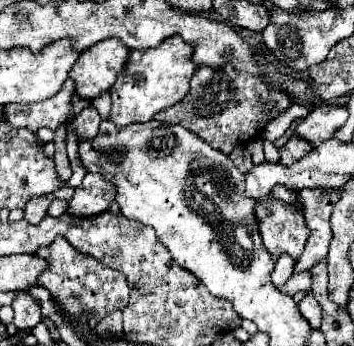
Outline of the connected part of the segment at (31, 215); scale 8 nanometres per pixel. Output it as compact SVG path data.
M54 193L54 195L44 195L44 197L34 197L32 201L28 201L28 205L26 205L26 209L24 209L24 213L26 213L24 219L26 219L30 225L38 225L38 223L46 217L46 211L48 211L48 207L50 207L50 203L52 203L54 199L58 199L58 193Z

